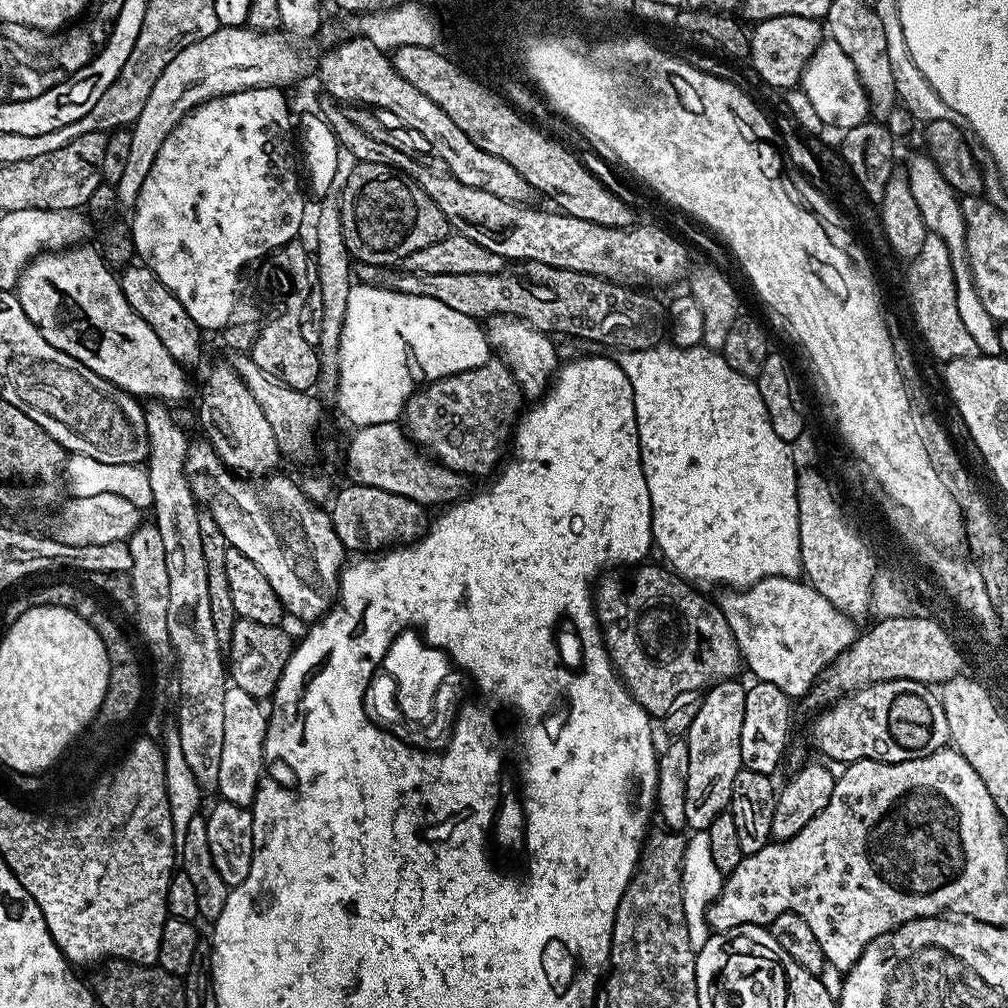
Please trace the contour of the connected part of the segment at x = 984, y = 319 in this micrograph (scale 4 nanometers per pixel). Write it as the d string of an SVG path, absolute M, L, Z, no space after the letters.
M919 154L908 164L906 175L910 194L914 194L914 202L918 202L918 210L922 210L929 233L938 234L948 247L952 256L952 269L956 279L958 294L958 314L962 317L962 326L970 330L970 338L974 338L977 349L985 356L994 356L998 352L998 324L990 314L986 314L986 306L982 306L982 298L972 283L972 271L968 269L968 251L964 249L964 219L960 209L961 197L942 178L938 166L926 154Z

